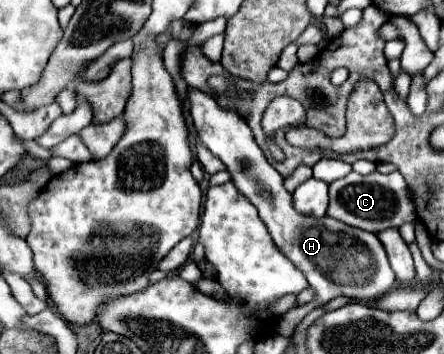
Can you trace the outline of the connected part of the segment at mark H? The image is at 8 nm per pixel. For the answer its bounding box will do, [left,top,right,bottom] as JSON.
[186,89,394,337]

